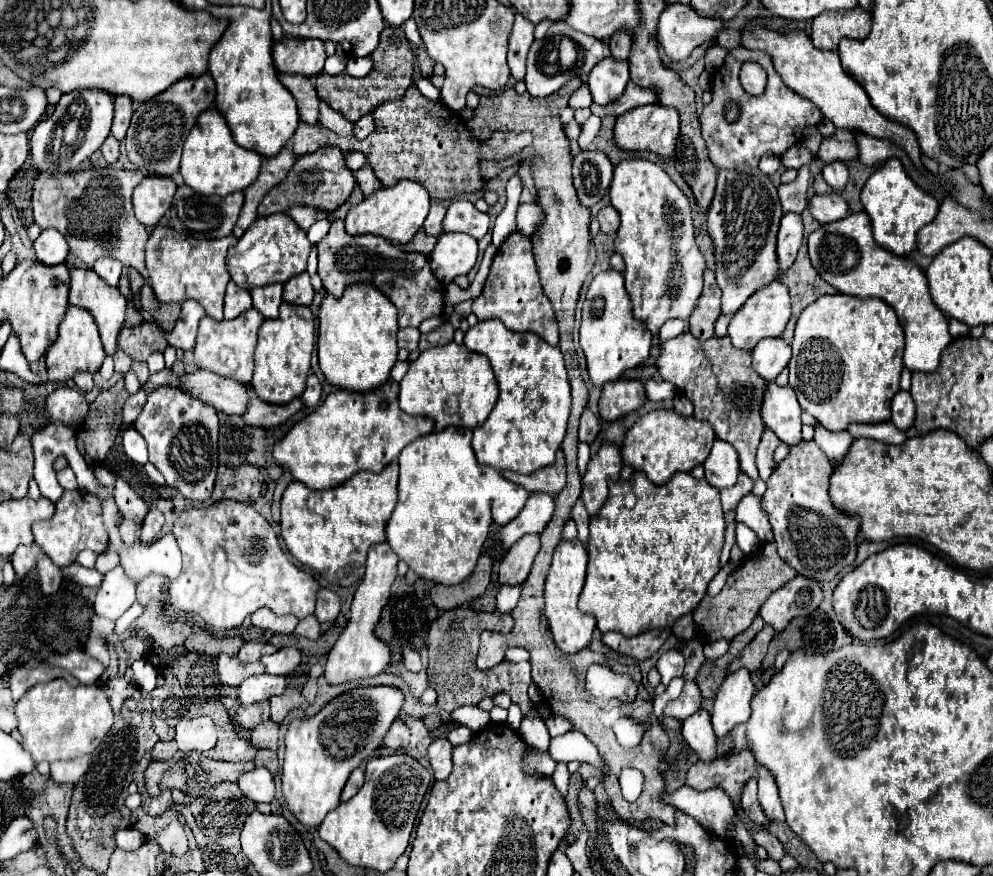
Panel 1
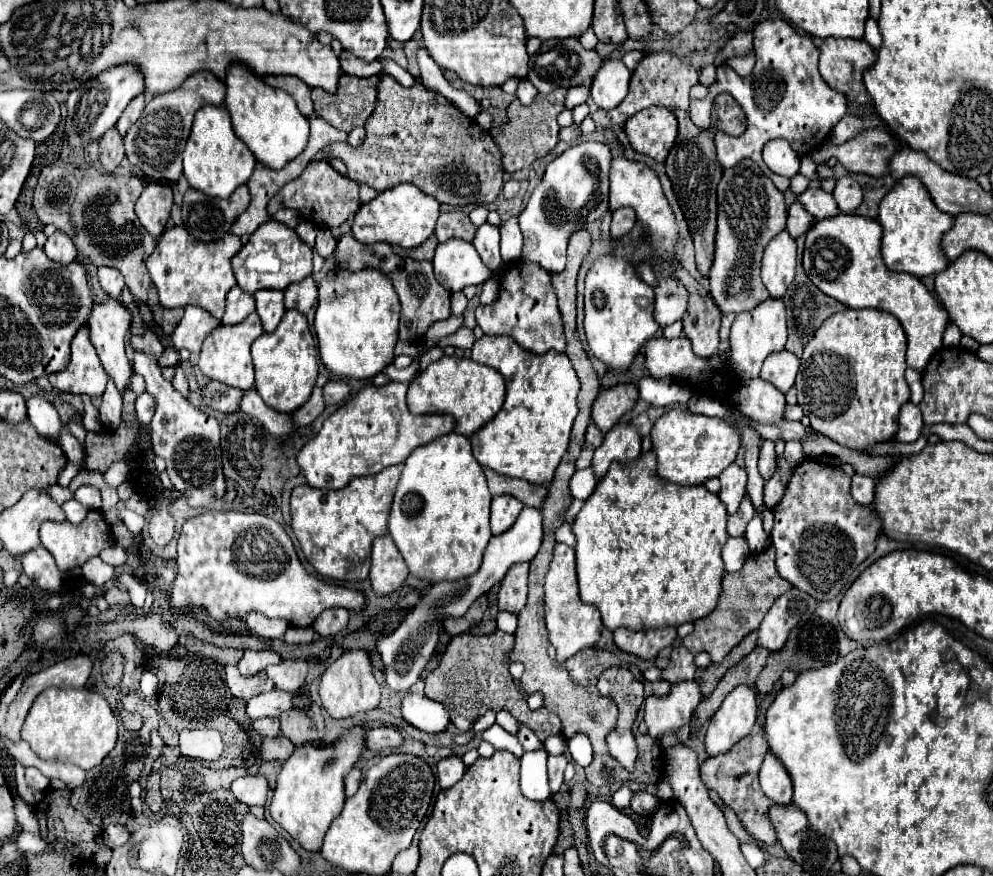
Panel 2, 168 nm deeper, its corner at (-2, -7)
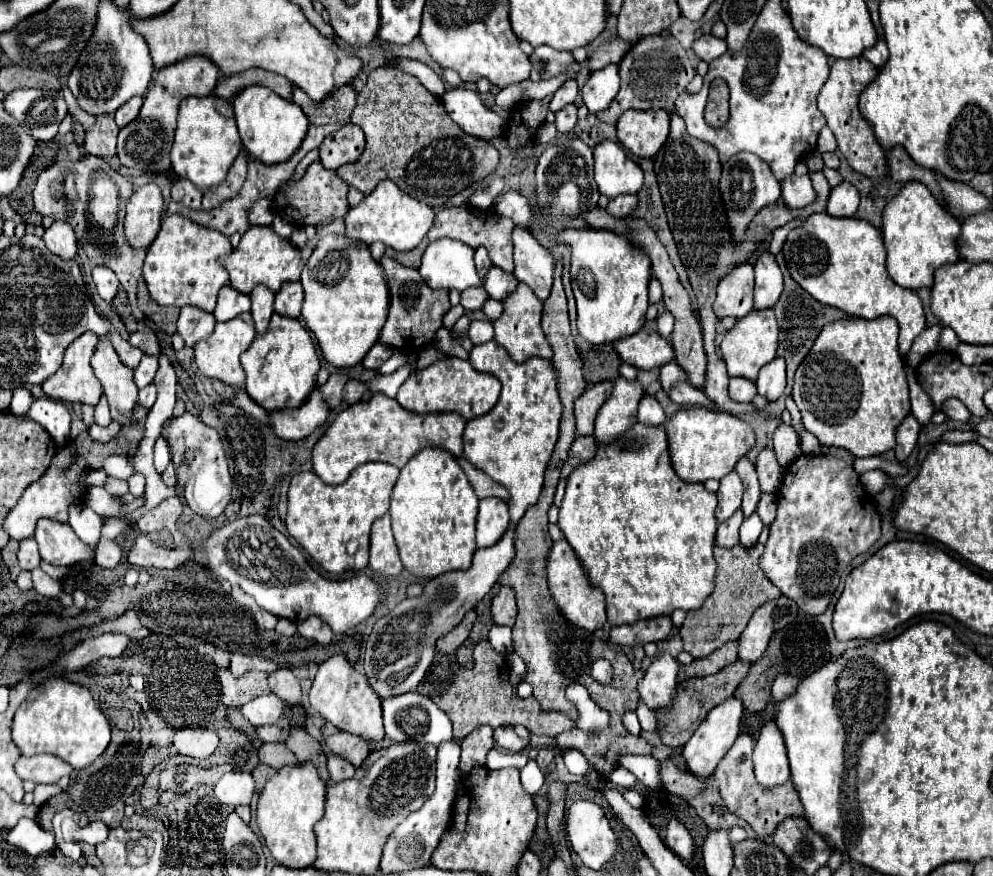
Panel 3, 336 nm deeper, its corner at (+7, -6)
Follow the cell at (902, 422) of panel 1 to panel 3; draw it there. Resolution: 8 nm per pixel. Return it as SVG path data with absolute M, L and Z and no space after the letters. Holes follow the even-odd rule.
M910 414L908 418L904 418L904 422L898 426L896 430L896 460L898 462L906 462L908 456L912 454L916 440L918 440L918 432L920 432L920 424L916 422L916 418Z

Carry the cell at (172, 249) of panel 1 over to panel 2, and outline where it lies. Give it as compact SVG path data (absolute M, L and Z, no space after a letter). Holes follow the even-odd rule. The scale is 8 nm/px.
M183 227L165 229L157 239L155 251L147 259L147 271L159 291L159 301L163 307L187 307L197 305L209 311L215 319L225 313L225 295L235 285L235 275L231 271L231 257L241 249L241 239L235 235L225 235L219 241L203 243L193 239Z

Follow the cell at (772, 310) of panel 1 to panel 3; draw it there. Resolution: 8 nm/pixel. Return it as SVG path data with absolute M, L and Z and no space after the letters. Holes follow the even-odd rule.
M774 310L750 312L746 318L740 318L738 324L726 332L722 340L722 358L728 368L728 376L740 376L756 382L758 370L776 358L778 348L778 324L774 318Z

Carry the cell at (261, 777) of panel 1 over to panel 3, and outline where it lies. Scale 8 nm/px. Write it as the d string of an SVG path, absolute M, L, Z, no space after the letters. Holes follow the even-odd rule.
M230 772L224 774L216 786L214 796L222 804L238 806L238 804L250 804L254 796L254 778L248 772Z

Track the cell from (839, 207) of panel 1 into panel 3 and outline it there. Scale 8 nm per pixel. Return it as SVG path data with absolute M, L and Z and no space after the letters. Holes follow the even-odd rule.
M788 176L782 180L782 200L790 208L802 208L814 202L816 194L808 176Z

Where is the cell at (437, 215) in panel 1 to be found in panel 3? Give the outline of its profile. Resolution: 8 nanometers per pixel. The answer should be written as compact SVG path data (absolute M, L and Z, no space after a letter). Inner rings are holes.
M454 206L454 208L446 208L440 210L436 214L434 226L428 232L430 242L438 240L438 238L452 238L452 240L460 240L464 244L468 244L470 248L480 248L484 246L490 254L490 260L494 266L502 268L504 272L514 272L514 258L512 258L512 230L514 230L514 222L510 218L502 218L496 212L486 212L486 210L472 210L464 208L464 206Z

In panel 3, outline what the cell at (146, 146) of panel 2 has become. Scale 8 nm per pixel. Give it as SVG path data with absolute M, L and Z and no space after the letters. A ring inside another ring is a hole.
M188 56L170 66L156 70L150 90L146 92L144 106L134 122L124 126L118 134L118 158L122 166L136 168L142 172L168 172L170 170L170 146L174 140L176 116L180 100L188 96L208 96L218 82L220 70L210 62L208 56Z

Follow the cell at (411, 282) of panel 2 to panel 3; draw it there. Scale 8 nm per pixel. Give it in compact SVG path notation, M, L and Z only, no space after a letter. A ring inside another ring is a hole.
M382 258L380 264L384 266L388 288L390 288L390 314L388 320L380 332L378 342L390 348L398 348L404 352L418 350L426 344L434 342L436 332L442 328L442 318L450 310L448 290L432 290L426 286L426 282L420 278L416 268L400 266L392 258Z

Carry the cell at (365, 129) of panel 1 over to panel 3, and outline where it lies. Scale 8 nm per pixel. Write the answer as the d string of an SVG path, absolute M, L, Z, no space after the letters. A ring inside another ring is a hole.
M344 124L330 134L320 146L320 162L328 170L338 170L344 164L358 162L364 152L364 132L356 124Z

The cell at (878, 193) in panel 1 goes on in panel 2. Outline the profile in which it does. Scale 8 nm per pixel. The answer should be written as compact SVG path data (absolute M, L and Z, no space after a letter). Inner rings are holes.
M903 177L899 179L893 189L879 201L879 223L883 227L881 237L881 253L883 261L891 271L903 271L915 277L935 275L947 267L947 257L941 251L941 235L951 229L953 217L939 211L935 203L931 203L931 197L927 195L927 189L919 179L915 177Z

